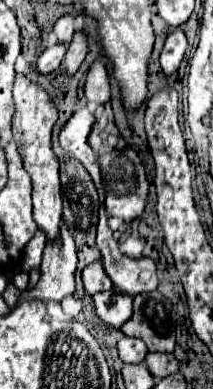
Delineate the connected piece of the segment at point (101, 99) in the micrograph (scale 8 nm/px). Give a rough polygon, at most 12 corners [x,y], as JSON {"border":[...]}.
{"border":[[95,60],[85,80],[85,98],[101,106],[111,98],[105,64]]}

